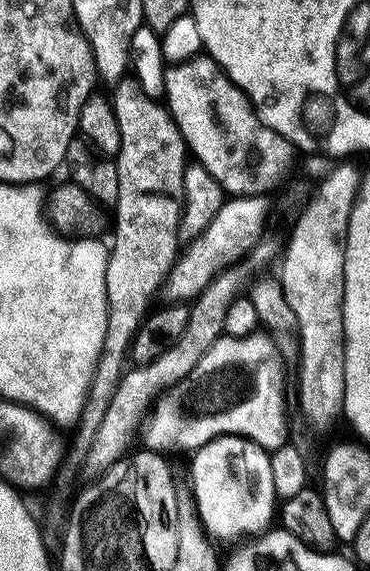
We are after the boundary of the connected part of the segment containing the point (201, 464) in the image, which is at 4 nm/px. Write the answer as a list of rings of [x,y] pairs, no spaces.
[[[221,436],[194,451],[190,459],[195,512],[212,538],[251,539],[272,524],[271,516],[277,513],[277,496],[267,450],[244,437]]]

